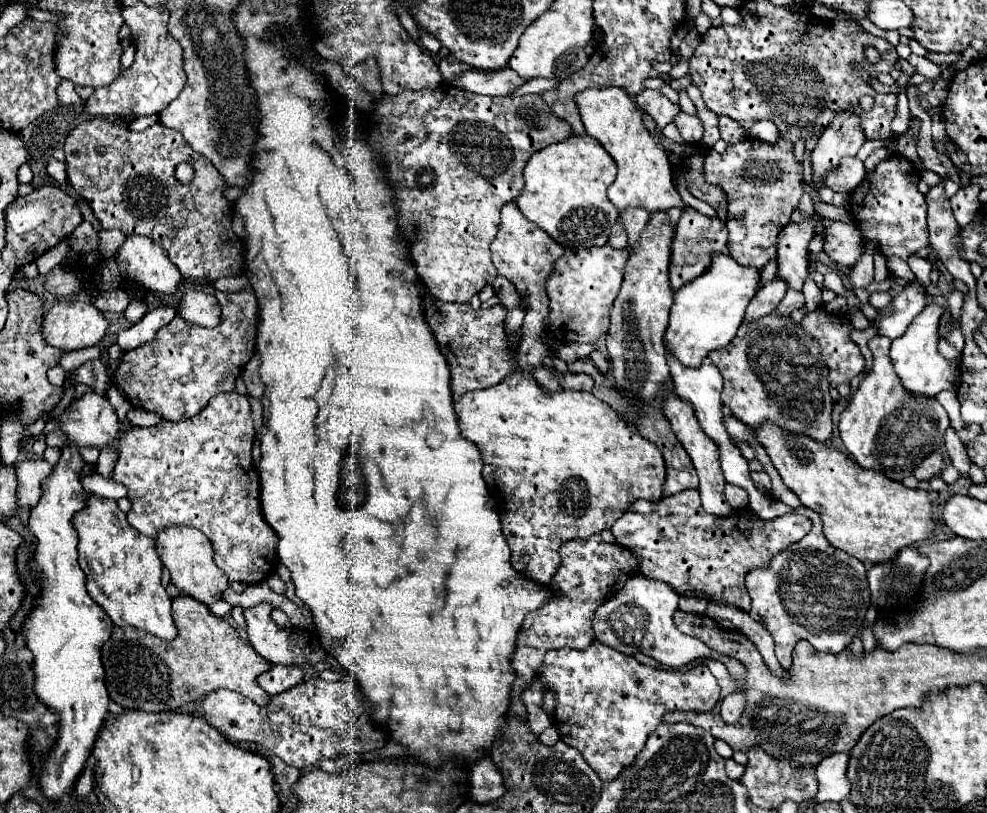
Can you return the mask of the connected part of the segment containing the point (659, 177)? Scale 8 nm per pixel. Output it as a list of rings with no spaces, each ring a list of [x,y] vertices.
[[[621,88],[583,90],[577,94],[575,102],[579,106],[587,134],[597,138],[617,162],[619,174],[615,182],[609,186],[607,196],[619,212],[627,208],[643,208],[649,214],[653,214],[659,210],[687,206],[683,198],[679,196],[677,188],[673,186],[671,164],[667,156],[663,154],[663,148],[649,136],[641,120],[641,110],[643,110],[655,120],[657,127],[662,130],[680,112],[680,107],[675,102],[671,102],[658,90],[645,89],[641,94],[631,97],[627,96]]]

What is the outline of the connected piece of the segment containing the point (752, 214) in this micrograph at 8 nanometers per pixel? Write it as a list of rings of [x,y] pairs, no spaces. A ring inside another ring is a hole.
[[[747,138],[739,144],[727,146],[723,154],[709,152],[705,160],[705,176],[709,184],[717,184],[729,198],[729,254],[741,266],[755,266],[763,270],[775,258],[779,230],[791,222],[791,212],[797,208],[803,194],[803,166],[793,156],[793,144],[779,138],[777,144],[767,144]]]

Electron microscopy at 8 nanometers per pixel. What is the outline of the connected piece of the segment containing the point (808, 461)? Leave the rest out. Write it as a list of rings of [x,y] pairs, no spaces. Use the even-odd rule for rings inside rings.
[[[773,422],[755,430],[755,436],[767,448],[785,486],[799,496],[803,506],[819,512],[823,534],[831,546],[861,562],[879,564],[895,558],[901,548],[931,536],[935,522],[931,518],[931,500],[925,490],[913,490],[901,482],[891,482],[875,470],[859,468],[843,452],[805,436],[787,434]]]

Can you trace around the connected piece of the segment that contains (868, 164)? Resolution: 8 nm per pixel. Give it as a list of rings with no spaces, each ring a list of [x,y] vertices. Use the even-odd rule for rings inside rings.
[[[879,148],[875,150],[864,162],[864,166],[867,172],[872,173],[875,170],[877,164],[888,157],[888,152],[886,148]]]

